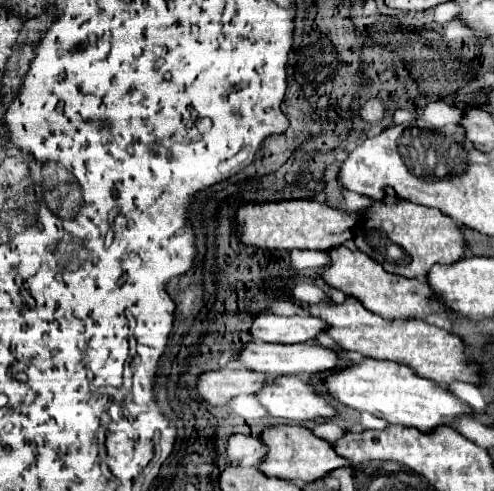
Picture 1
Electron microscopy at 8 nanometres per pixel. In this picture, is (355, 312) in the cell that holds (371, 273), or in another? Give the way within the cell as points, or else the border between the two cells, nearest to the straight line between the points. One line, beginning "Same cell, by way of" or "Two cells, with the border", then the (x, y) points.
Two cells, with the border (348, 296), (355, 297), (371, 313), (376, 313), (379, 317), (383, 317), (383, 319), (415, 318), (427, 320)

